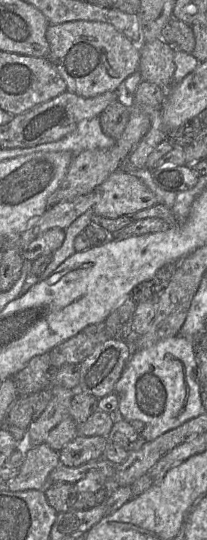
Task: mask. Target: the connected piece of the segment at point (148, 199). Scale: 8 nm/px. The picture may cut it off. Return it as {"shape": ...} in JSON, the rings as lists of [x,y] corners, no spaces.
{"shape":[[[119,168],[94,190],[99,200],[93,205],[94,215],[115,219],[132,216],[158,203],[156,196],[136,176]]]}

